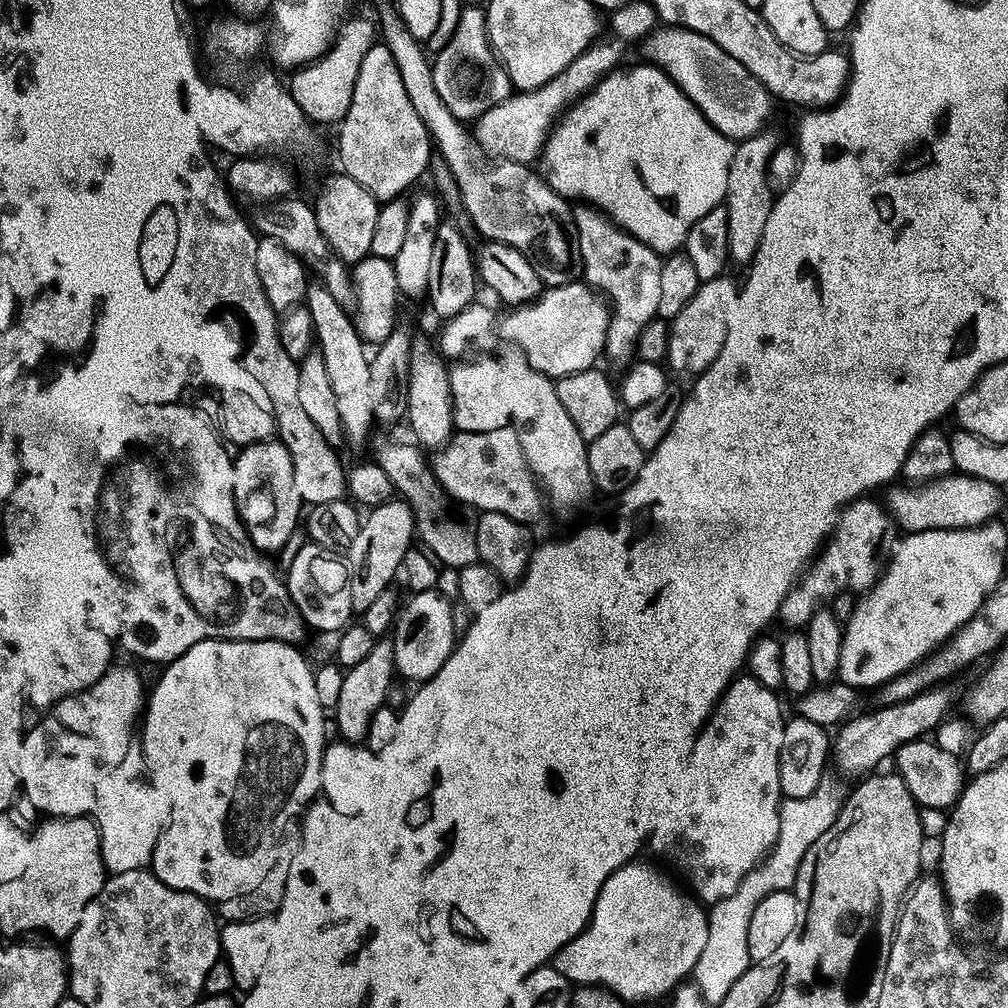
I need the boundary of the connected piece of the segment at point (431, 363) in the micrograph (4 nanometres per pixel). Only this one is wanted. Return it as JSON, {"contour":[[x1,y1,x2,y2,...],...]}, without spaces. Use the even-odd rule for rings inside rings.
{"contour":[[419,335,413,339,406,375,408,375,406,424,412,427,412,432,416,435,414,437,415,443,421,449,439,450,452,439,454,425,452,422,452,395,448,381,448,368,446,367,445,357,441,355,433,341,431,344,426,337]]}

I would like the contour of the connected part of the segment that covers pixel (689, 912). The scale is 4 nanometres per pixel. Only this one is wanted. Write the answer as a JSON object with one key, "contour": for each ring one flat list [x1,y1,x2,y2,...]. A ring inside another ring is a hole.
{"contour":[[626,863,606,878,584,931,566,942,550,961,551,967,565,976,569,984,607,988,625,1002,667,997,681,981,693,975,698,958,702,958,702,950,706,947,708,933,707,911,691,895,683,896,650,865,636,863]]}

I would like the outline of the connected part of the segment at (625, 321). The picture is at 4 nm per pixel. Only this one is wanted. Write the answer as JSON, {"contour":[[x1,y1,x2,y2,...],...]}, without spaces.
{"contour":[[577,207,572,214,572,223,576,229,574,247,580,254,579,271,582,280,591,286,604,284,602,292,610,305,608,336,605,338,603,355,607,358,609,356,616,364,631,365,642,330,658,316,664,260,661,253,638,242,638,238,619,228,598,208]]}

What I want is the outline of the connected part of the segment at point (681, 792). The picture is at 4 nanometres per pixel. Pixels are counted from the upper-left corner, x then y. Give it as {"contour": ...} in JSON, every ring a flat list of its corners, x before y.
{"contour":[[737,675,712,709,704,729,696,735,688,761,684,764,684,772,676,781,670,806,666,806,658,818,650,837,653,854,669,860,693,888,691,891,695,899,708,906,722,898,730,898,730,894,738,890,738,882,742,882,742,878,764,859,778,838,782,799,778,758,786,716,780,713,780,700,776,696,779,695,773,689,762,686,755,676]]}

